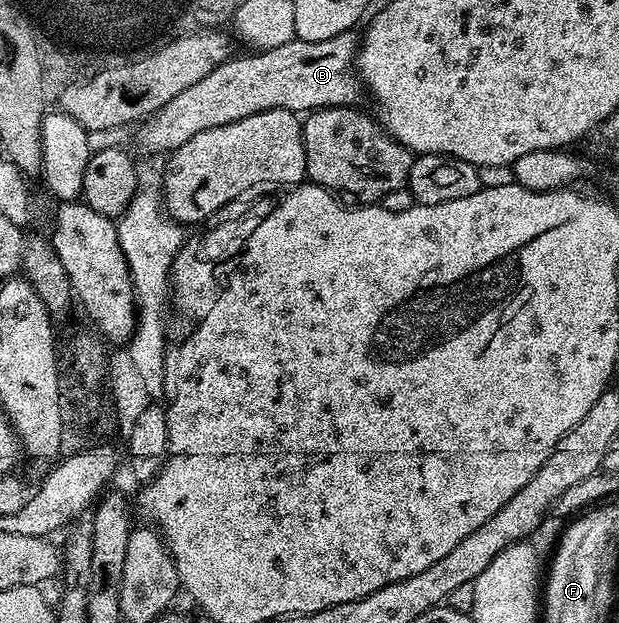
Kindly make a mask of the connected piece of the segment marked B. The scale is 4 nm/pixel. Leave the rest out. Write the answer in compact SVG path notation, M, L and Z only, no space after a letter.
M345 31L336 37L328 37L328 41L304 41L295 37L291 43L267 51L258 49L250 53L254 55L242 55L239 59L231 57L216 69L212 69L208 77L196 81L196 85L188 85L184 93L176 93L176 97L172 97L168 105L164 105L154 112L152 117L147 118L137 128L138 143L146 151L172 153L177 147L184 145L184 141L196 137L196 133L204 133L204 129L216 129L216 125L232 125L232 121L244 121L244 117L264 113L268 109L309 113L317 111L319 107L345 107L357 104L357 99L364 95L364 84L356 74L359 50L359 36L354 31Z

